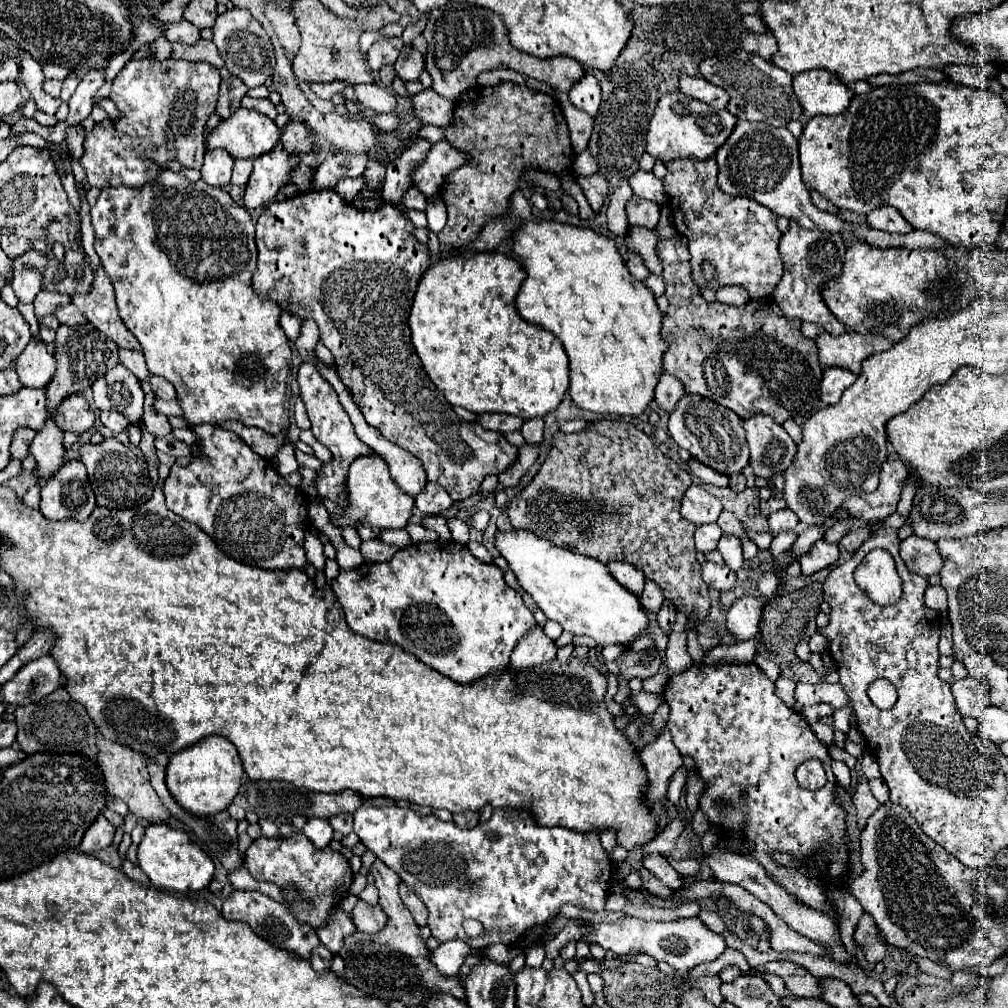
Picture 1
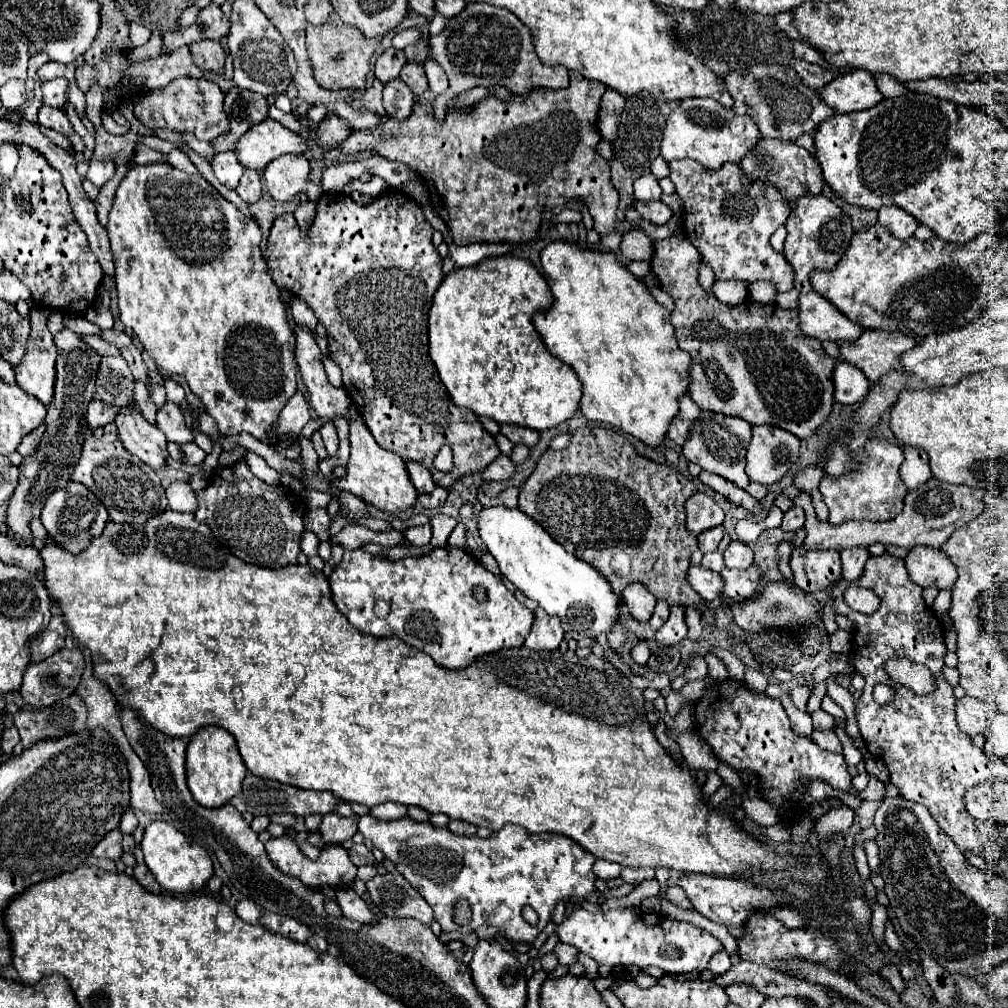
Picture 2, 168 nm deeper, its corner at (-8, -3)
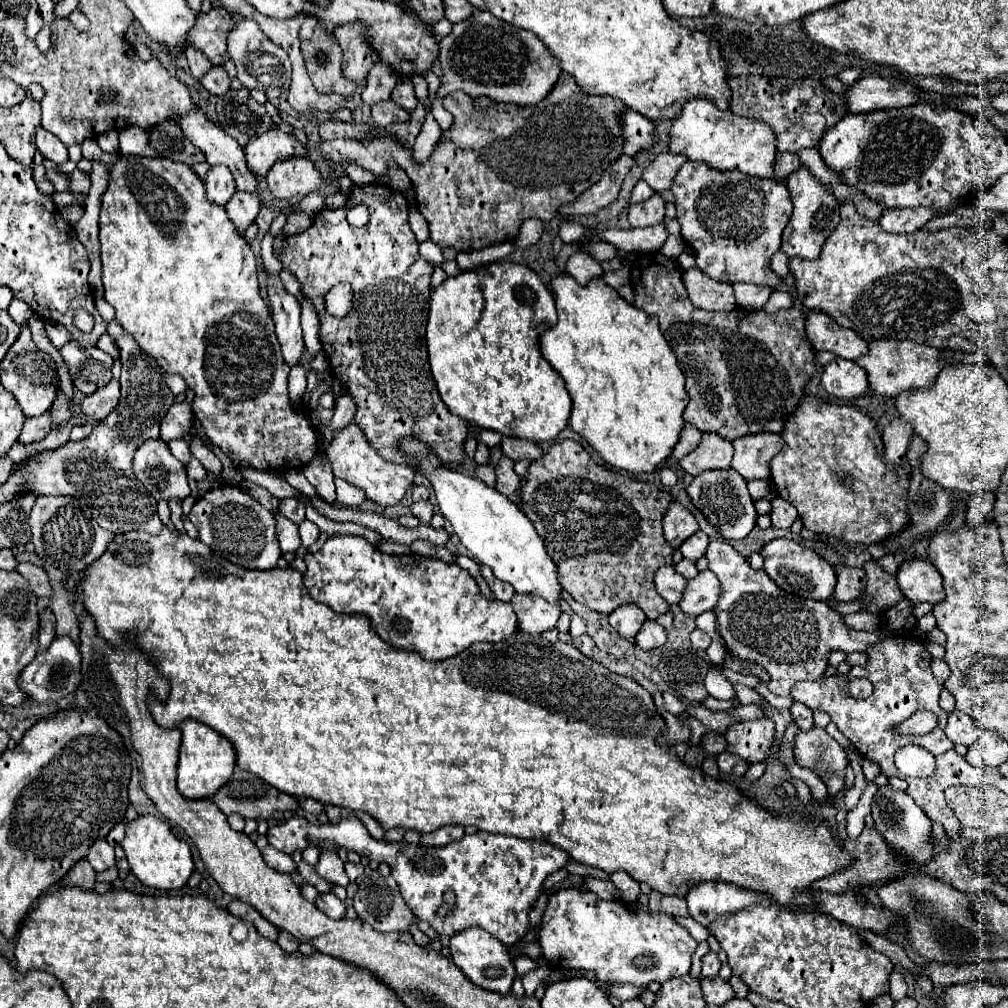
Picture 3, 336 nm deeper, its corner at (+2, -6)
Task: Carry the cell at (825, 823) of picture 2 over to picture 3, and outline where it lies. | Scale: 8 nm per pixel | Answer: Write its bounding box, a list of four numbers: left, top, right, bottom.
[794,726,848,802]

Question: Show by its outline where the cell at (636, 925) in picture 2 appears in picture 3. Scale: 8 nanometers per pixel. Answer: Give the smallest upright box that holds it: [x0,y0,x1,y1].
[538,888,698,986]

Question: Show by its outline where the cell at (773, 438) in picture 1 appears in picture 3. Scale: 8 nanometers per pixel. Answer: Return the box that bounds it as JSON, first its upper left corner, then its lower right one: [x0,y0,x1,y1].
[732,432,784,480]

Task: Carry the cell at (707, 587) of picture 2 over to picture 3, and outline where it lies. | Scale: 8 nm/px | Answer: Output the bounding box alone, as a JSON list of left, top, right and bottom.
[656,566,688,604]

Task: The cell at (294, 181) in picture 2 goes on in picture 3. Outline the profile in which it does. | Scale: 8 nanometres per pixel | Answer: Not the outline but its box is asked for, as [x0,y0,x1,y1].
[268,158,354,198]

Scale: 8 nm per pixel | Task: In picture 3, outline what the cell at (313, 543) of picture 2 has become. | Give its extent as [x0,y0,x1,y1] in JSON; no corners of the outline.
[276,512,302,552]

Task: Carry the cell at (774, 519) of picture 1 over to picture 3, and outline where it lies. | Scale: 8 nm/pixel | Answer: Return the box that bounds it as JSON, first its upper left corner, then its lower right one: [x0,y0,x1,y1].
[772,498,798,530]

